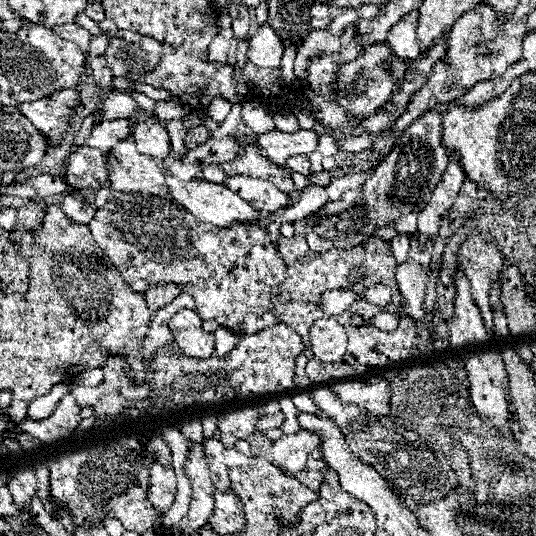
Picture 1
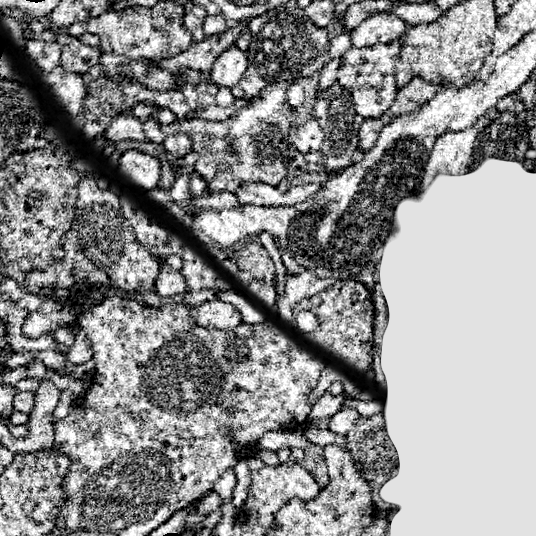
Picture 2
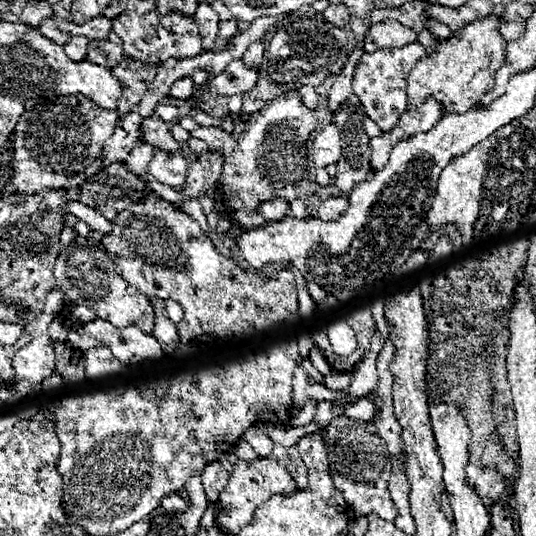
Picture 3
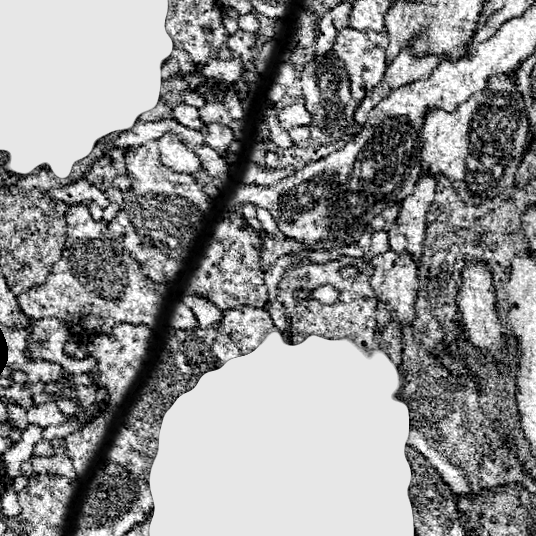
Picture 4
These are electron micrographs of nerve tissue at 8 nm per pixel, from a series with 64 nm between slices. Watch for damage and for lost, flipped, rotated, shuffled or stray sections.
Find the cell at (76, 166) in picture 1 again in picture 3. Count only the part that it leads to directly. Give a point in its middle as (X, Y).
(113, 188)

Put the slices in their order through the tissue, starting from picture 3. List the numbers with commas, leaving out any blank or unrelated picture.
3, 2, 4, 1

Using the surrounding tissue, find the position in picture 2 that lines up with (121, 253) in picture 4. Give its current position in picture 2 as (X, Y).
(122, 223)

